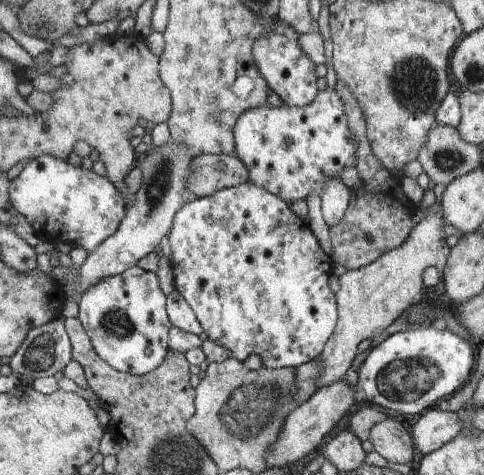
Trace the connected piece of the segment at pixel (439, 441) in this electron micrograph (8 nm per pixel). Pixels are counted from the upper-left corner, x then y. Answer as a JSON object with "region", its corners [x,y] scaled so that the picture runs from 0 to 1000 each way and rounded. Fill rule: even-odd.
{"region":[[[893,857],[855,893],[849,922],[872,958],[884,958],[936,926],[955,897],[942,865],[909,865]]]}

